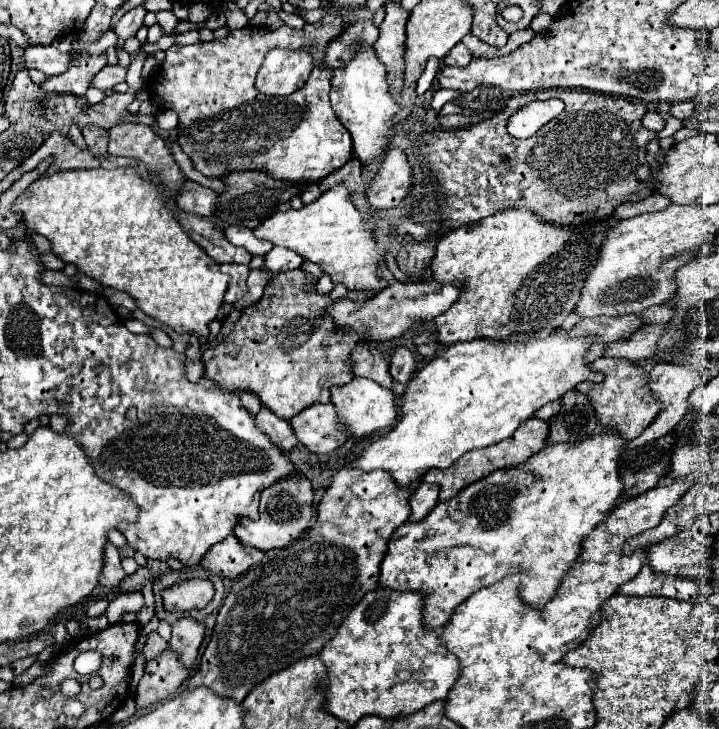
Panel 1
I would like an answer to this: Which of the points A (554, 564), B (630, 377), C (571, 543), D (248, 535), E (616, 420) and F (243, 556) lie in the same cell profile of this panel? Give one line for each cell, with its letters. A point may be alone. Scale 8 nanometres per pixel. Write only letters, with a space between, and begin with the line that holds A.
A C
B E
D
F

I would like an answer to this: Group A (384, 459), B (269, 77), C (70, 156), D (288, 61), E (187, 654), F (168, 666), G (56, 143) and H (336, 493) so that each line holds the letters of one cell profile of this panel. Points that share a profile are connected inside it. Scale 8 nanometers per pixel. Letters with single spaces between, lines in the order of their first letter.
A
B D
C G
E
F
H

